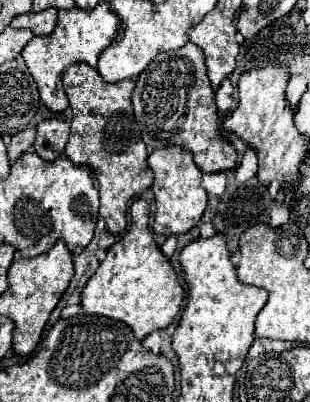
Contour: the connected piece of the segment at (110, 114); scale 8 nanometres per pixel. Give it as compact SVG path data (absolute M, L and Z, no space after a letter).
M75 62L65 68L63 86L73 110L71 136L65 146L65 156L71 162L93 168L101 186L99 216L105 218L107 230L111 234L123 234L127 228L129 200L143 194L153 184L153 172L147 166L147 150L139 138L139 130L133 118L131 94L135 82L121 80L117 84L109 84L89 64Z

